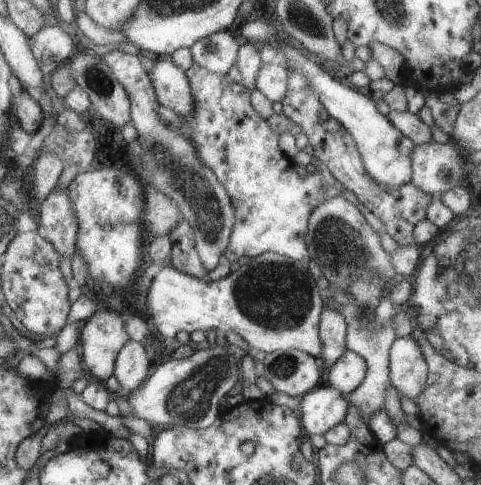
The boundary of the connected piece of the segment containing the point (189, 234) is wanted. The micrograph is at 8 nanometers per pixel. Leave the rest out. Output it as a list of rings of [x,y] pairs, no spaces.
[[[187,221],[177,222],[168,237],[171,241],[171,266],[191,278],[208,281],[209,270],[201,266],[201,260],[194,246],[193,230]]]

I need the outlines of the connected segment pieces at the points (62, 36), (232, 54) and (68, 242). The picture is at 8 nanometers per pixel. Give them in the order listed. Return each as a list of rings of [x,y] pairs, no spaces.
[[[63,25],[40,28],[28,37],[29,50],[43,78],[49,78],[49,74],[60,65],[68,61],[75,51],[76,41],[73,36],[63,32]]]
[[[223,29],[197,39],[190,47],[193,63],[209,72],[226,75],[236,64],[236,54],[240,46],[233,29]]]
[[[53,186],[38,208],[37,232],[60,256],[73,258],[78,231],[77,220],[69,202],[69,190]]]

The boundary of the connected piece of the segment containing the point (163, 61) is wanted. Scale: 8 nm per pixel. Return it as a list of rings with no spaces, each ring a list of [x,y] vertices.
[[[156,57],[148,75],[158,104],[173,110],[181,118],[191,118],[195,102],[181,68],[169,57]]]

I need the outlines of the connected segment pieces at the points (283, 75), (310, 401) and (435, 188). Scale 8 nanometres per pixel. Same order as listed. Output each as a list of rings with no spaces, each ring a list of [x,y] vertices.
[[[279,61],[261,64],[255,76],[255,88],[273,102],[280,102],[287,90],[287,69]]]
[[[324,382],[299,397],[302,430],[310,434],[325,434],[332,426],[343,423],[349,402],[339,390]]]
[[[452,139],[444,144],[433,141],[419,143],[411,148],[410,182],[435,197],[459,186],[465,164],[465,153]]]

